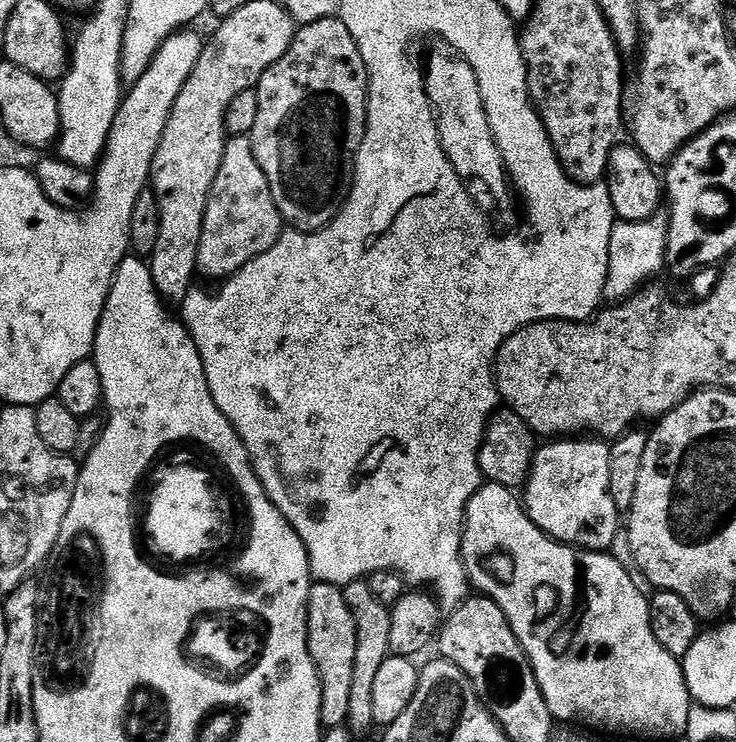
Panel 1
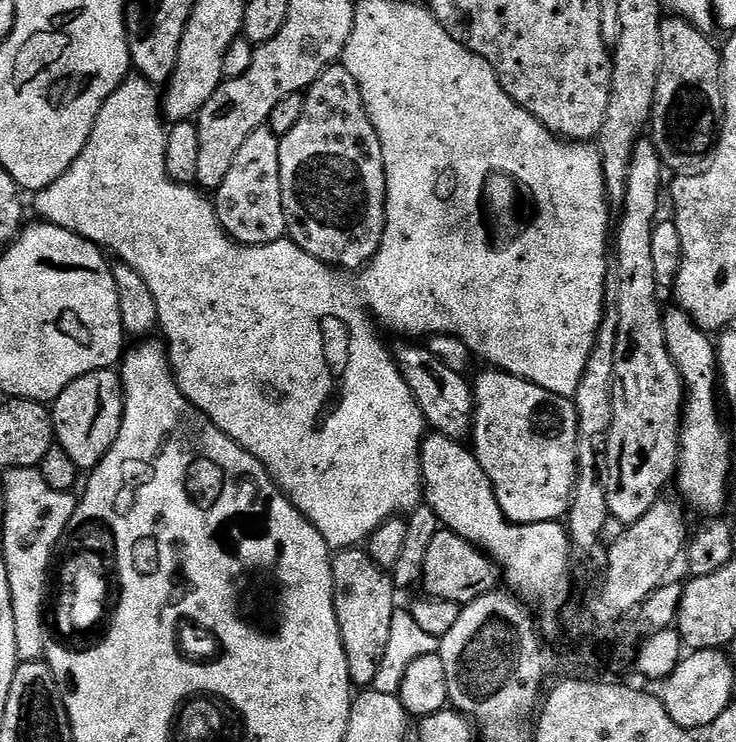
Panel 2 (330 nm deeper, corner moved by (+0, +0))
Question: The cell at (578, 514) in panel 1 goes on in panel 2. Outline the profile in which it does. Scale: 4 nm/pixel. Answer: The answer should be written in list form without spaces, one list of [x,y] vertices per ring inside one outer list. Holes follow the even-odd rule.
[[[491,370],[484,372],[472,384],[472,434],[470,447],[476,454],[476,461],[486,470],[486,478],[490,478],[494,494],[498,498],[498,506],[510,524],[537,524],[538,522],[563,521],[568,515],[568,508],[572,505],[572,492],[576,488],[576,451],[578,450],[578,412],[575,399],[558,394],[550,394],[550,390],[542,390],[534,382],[526,382],[511,372]]]

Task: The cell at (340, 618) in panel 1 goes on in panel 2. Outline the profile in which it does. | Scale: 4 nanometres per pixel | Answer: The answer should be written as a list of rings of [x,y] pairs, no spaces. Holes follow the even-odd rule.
[[[360,546],[339,549],[332,556],[332,585],[336,591],[334,606],[348,673],[353,685],[364,690],[374,684],[382,658],[385,657],[391,622],[398,609],[398,592],[391,575],[379,568],[367,550]]]

